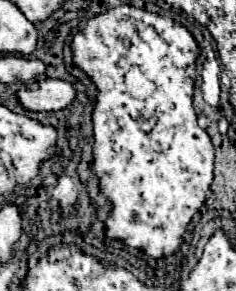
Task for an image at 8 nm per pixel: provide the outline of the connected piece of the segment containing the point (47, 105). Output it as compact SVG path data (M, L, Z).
M44 79L36 85L22 85L16 99L26 111L60 111L74 101L74 87L60 79Z

